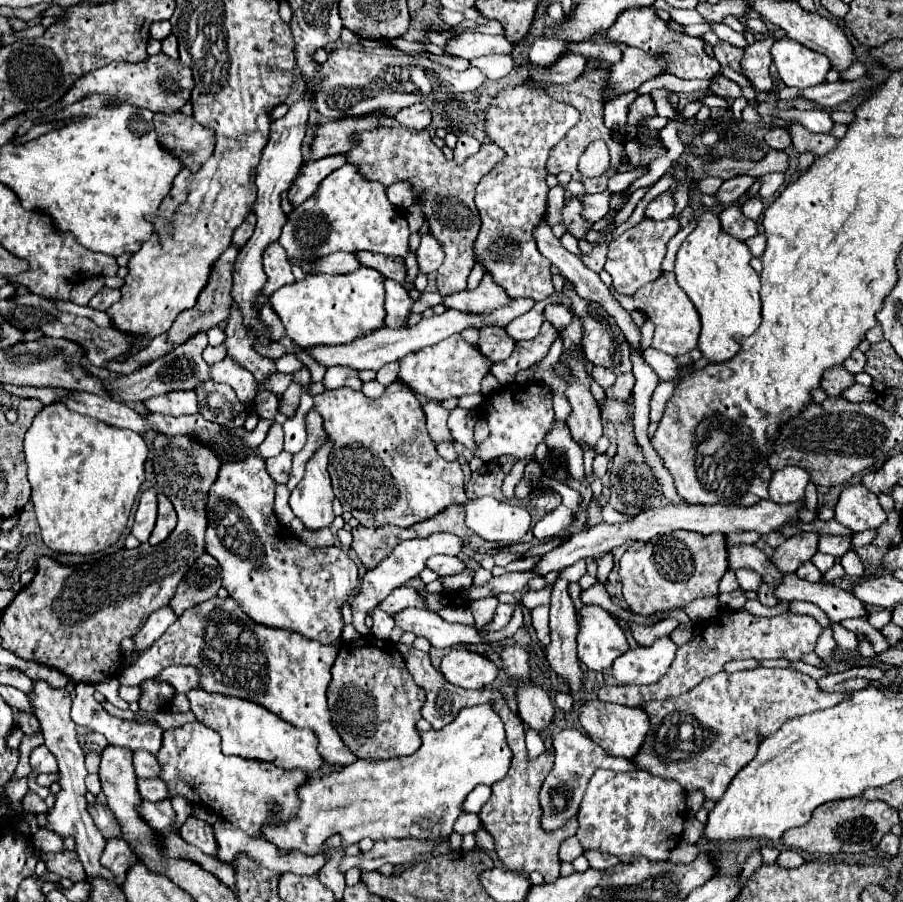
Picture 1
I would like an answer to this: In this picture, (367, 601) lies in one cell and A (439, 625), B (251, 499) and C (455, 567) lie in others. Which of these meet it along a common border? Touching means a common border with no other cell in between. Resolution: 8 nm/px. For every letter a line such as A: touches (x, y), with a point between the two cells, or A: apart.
A: apart
B: touches (355, 592)
C: touches (439, 554)

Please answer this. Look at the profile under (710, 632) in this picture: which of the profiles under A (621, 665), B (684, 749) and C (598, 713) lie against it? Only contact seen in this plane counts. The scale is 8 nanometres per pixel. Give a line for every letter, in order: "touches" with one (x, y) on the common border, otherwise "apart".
A: touches (654, 682)
B: touches (684, 692)
C: touches (618, 703)

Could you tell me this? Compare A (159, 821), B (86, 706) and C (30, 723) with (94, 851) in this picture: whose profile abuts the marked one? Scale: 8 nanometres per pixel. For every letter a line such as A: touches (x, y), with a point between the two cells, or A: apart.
A: apart
B: touches (71, 717)
C: touches (39, 723)

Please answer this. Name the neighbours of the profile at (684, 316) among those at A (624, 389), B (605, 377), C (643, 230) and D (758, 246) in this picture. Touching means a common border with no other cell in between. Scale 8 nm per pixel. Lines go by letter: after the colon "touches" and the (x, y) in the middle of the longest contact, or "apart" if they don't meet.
A: apart
B: apart
C: touches (641, 287)
D: apart

